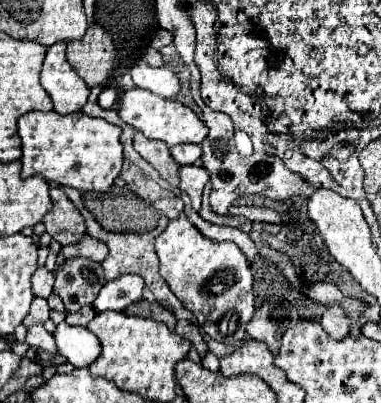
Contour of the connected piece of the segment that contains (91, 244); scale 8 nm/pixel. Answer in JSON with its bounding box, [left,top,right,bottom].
[61,235,107,263]

